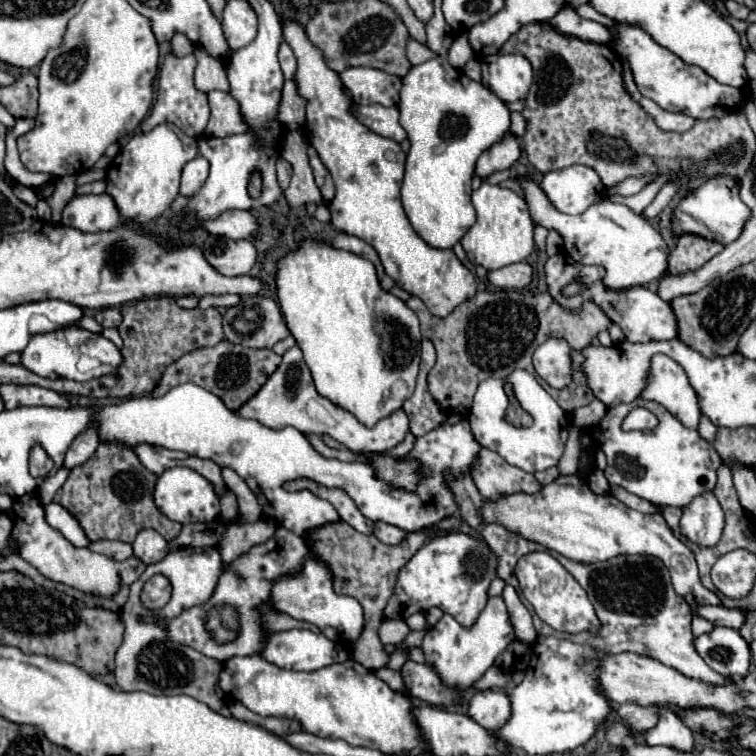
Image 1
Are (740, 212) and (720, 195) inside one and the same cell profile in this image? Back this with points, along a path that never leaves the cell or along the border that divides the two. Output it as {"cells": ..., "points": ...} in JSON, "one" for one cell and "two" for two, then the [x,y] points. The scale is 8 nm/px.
{"cells":"one","points":[[729,206]]}

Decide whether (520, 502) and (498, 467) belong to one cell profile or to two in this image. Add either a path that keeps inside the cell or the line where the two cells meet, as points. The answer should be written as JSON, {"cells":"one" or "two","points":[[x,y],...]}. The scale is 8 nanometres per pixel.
{"cells":"two","points":[[484,500],[494,501],[497,500],[502,494],[514,492],[534,493],[537,489],[541,488],[541,485]]}

